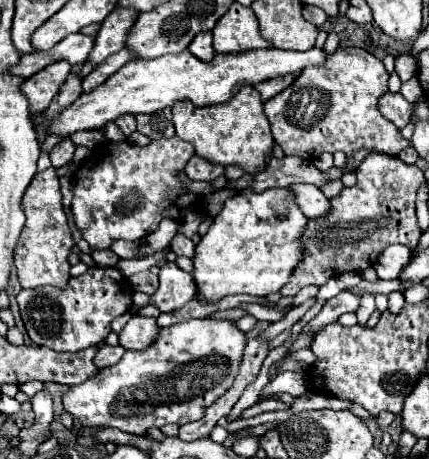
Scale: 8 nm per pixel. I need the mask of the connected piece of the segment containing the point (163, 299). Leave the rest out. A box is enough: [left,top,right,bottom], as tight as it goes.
[149,262,195,312]

